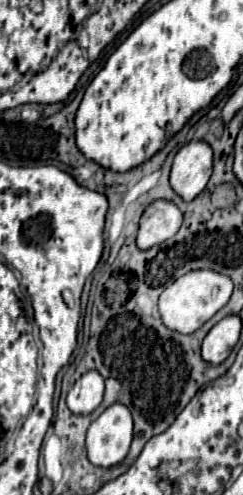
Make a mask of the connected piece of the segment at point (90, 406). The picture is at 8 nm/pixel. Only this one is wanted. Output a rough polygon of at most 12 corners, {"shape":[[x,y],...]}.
{"shape":[[85,373],[67,395],[75,415],[93,413],[103,401],[103,377]]}

